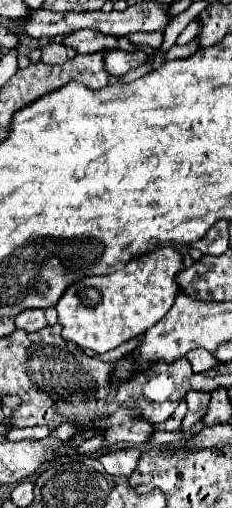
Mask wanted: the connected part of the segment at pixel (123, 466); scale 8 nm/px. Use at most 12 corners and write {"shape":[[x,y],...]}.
{"shape":[[107,450],[99,460],[107,474],[131,476],[141,450]]}

